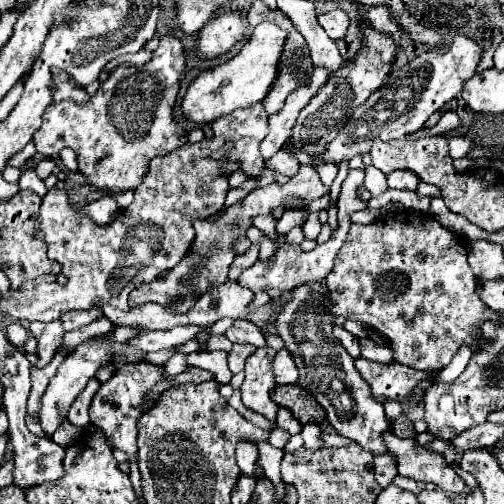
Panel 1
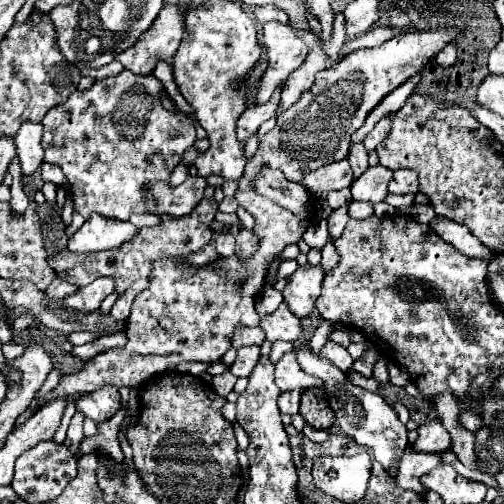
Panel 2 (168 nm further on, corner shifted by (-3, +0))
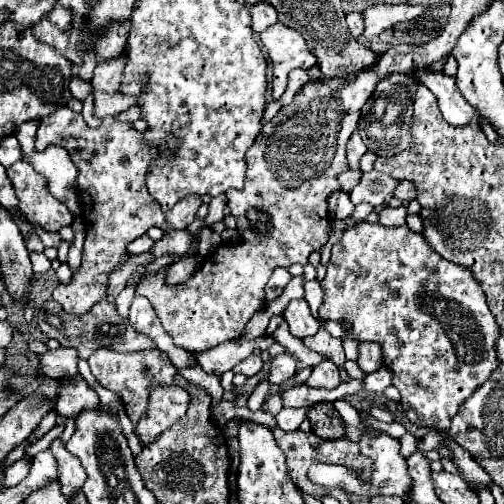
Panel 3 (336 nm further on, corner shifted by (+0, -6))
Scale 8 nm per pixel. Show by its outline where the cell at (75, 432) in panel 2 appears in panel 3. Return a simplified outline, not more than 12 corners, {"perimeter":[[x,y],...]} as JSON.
{"perimeter":[[55,438],[49,448],[59,464],[67,502],[81,490],[87,474],[81,462]]}

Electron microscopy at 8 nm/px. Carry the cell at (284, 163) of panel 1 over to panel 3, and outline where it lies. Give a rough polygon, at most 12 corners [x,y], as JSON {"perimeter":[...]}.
{"perimeter":[[347,170],[339,176],[343,192],[359,184],[361,170]]}

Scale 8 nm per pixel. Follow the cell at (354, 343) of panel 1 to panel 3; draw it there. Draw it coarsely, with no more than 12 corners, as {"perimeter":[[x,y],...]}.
{"perimeter":[[331,360],[313,368],[305,384],[333,390],[339,370]]}

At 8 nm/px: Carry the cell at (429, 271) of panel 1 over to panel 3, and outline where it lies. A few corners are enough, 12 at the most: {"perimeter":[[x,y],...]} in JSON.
{"perimeter":[[407,226],[333,246],[323,320],[381,342],[417,426],[499,366],[471,270]]}

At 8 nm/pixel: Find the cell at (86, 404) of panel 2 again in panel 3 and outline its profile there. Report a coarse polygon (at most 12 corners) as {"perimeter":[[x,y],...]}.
{"perimeter":[[75,374],[59,380],[55,410],[75,418],[99,396]]}

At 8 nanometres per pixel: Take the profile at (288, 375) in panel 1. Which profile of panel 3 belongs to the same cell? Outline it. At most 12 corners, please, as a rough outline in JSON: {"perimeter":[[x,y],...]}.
{"perimeter":[[291,354],[273,358],[269,382],[279,386],[293,378],[295,358]]}

